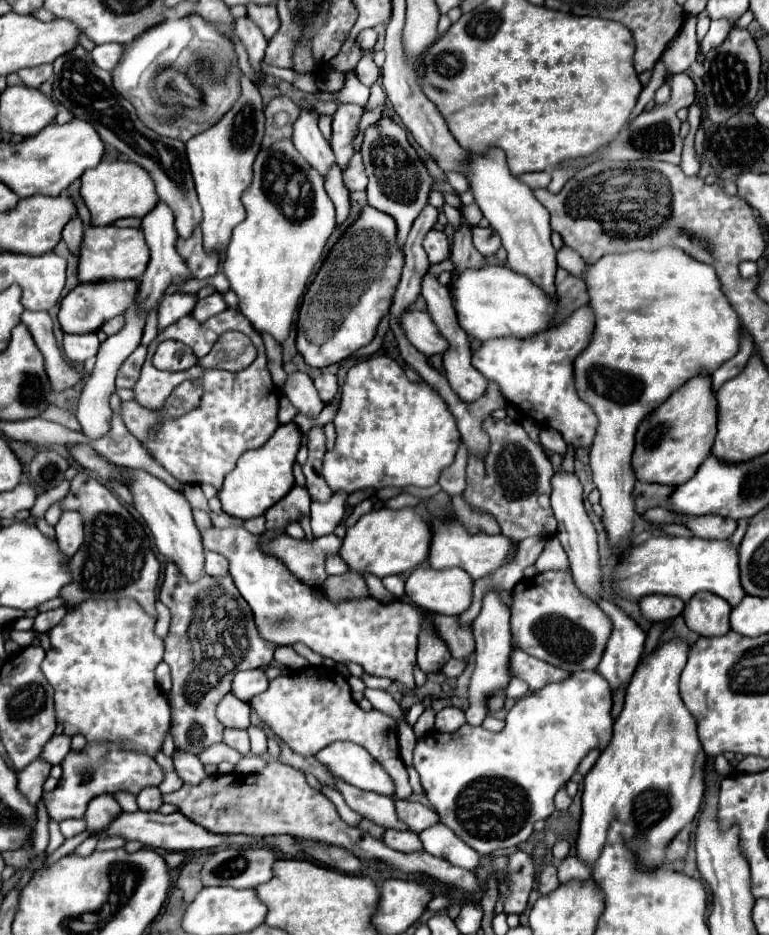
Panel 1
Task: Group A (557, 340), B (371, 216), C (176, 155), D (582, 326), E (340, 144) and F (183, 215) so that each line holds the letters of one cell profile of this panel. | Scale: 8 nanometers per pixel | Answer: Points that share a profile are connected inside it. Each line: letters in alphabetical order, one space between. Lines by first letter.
A D
B
C F
E

